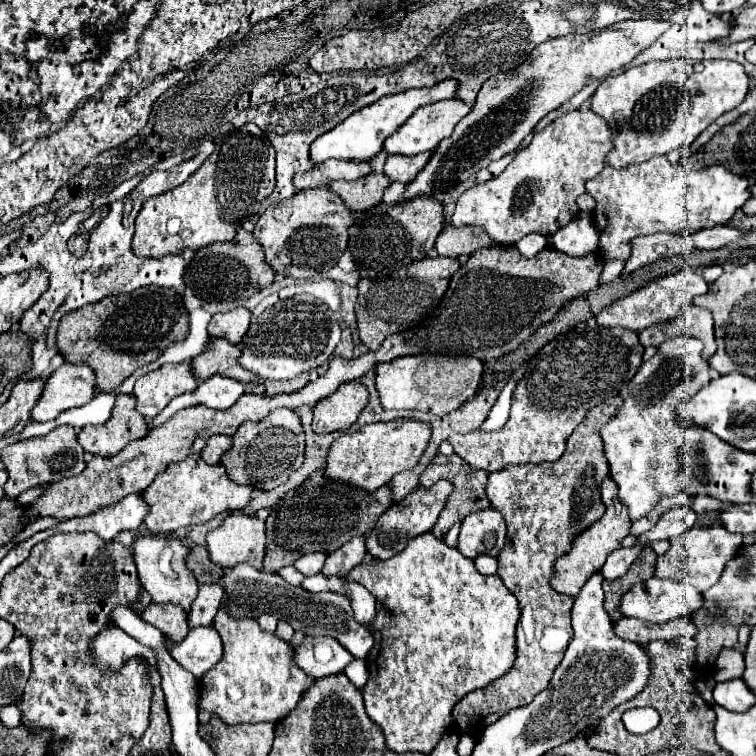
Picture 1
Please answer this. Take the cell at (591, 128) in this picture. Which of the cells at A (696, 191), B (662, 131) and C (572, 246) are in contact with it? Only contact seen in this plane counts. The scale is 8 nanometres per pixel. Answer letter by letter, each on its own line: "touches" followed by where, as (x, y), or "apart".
A: touches (593, 177)
B: touches (610, 125)
C: touches (565, 225)

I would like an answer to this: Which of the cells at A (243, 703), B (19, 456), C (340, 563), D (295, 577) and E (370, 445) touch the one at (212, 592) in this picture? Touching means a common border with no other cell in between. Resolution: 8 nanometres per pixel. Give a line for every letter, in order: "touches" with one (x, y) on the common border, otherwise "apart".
A: touches (215, 615)
B: apart
C: apart
D: apart
E: apart

